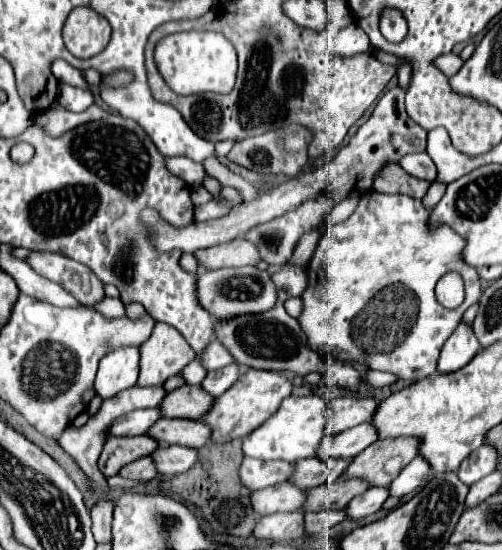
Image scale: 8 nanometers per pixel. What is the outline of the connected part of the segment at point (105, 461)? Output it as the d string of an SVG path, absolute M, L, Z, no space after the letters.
M146 435L140 437L110 437L104 443L104 449L98 459L98 469L102 475L116 475L122 465L132 463L134 459L150 455L158 447L156 441L152 441Z

